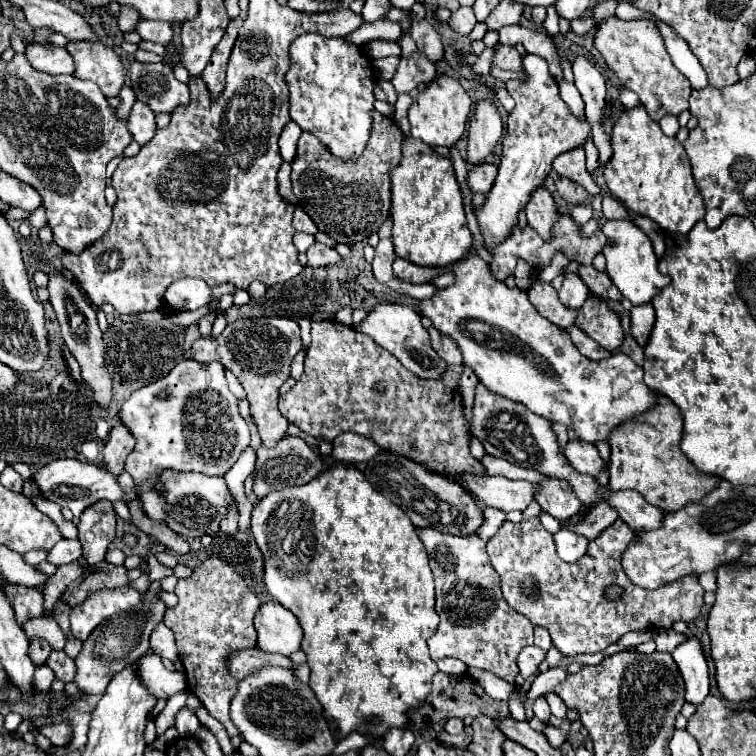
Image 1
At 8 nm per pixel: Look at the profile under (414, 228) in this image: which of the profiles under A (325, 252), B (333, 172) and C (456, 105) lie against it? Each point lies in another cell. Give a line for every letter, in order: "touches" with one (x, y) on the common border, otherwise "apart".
A: apart
B: touches (390, 178)
C: touches (420, 140)

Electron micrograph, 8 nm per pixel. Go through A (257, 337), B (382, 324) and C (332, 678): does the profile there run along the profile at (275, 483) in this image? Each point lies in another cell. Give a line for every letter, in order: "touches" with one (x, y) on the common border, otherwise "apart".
A: touches (275, 445)
B: apart
C: touches (293, 485)

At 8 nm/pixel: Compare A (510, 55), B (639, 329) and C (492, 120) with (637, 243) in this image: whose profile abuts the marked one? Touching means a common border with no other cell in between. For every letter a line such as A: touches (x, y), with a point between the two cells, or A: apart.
A: apart
B: touches (641, 304)
C: apart

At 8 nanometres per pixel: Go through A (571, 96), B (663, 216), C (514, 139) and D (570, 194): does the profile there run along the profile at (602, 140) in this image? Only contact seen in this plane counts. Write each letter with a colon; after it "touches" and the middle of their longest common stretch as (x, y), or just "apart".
A: touches (581, 98)
B: touches (611, 150)
C: touches (589, 126)
D: apart

